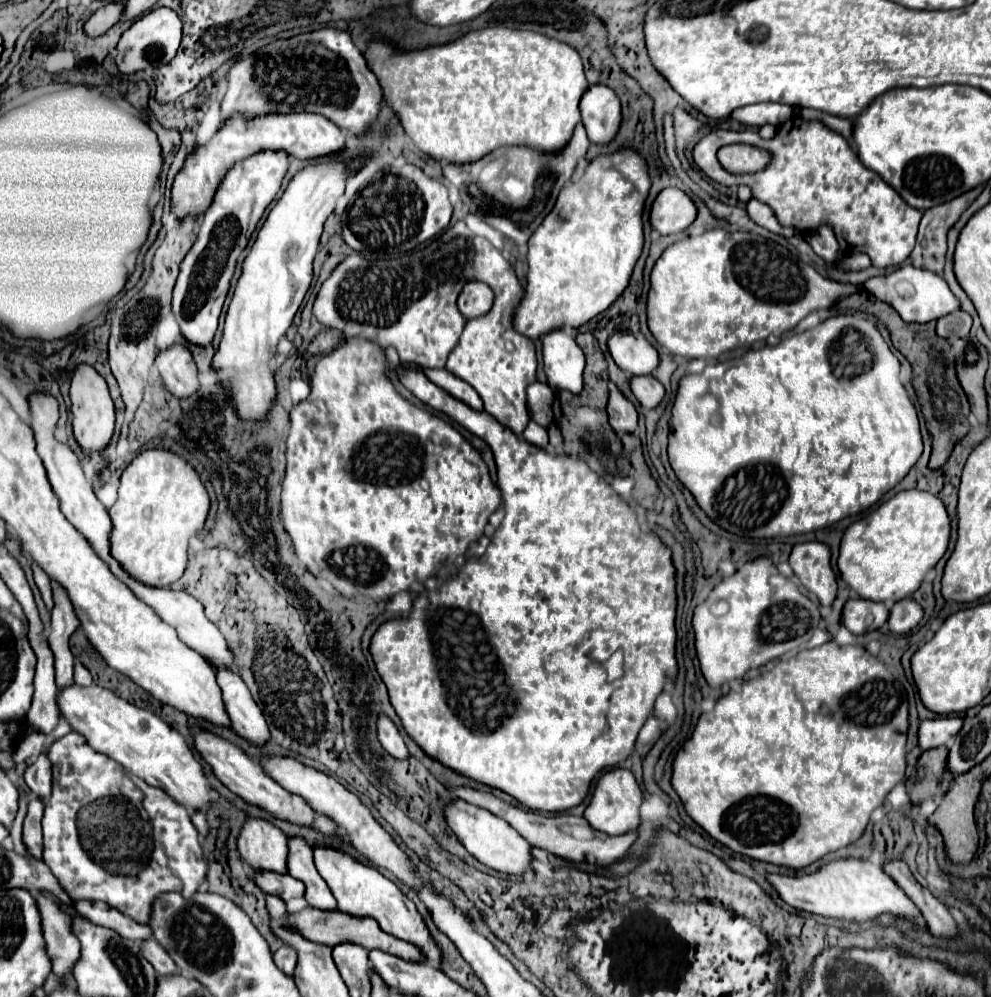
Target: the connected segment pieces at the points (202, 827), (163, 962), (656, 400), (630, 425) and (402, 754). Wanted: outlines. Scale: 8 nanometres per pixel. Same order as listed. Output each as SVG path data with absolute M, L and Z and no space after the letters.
M193 813L191 821L197 828L198 832L203 838L206 838L209 834L209 825L206 821L205 813Z
M156 939L144 941L142 951L144 951L144 957L152 963L152 967L156 969L158 975L176 975L178 973L176 963L172 961L172 957L166 953L166 949Z
M634 377L632 379L632 393L642 407L654 409L662 403L662 399L666 395L666 389L654 377Z
M612 383L610 385L610 403L608 403L608 417L612 429L622 433L634 433L638 425L638 411L636 405Z
M380 717L378 723L378 739L382 743L382 747L394 757L394 759L408 759L410 751L400 735L400 731L396 729L396 725L388 719L388 717Z

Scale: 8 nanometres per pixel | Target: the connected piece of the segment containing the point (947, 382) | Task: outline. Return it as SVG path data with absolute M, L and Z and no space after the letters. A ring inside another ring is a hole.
M868 291L856 293L850 299L842 303L842 307L858 309L864 313L876 315L890 331L890 337L894 341L894 347L912 363L914 367L914 387L918 393L918 401L922 405L922 413L926 417L928 429L932 433L932 457L930 465L932 469L942 467L948 461L948 455L952 453L954 445L968 433L970 423L968 423L968 413L970 413L970 403L968 397L956 377L956 357L952 353L952 345L936 335L936 321L928 321L926 325L920 323L904 323L900 315L884 301L878 301L874 295ZM944 353L946 353L946 363L944 363Z

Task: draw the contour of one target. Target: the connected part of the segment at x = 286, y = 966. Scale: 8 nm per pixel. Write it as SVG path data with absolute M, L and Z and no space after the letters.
M282 945L276 953L274 953L274 963L280 971L284 971L286 975L292 975L294 973L294 967L296 967L296 961L298 961L298 953L294 947L290 945Z

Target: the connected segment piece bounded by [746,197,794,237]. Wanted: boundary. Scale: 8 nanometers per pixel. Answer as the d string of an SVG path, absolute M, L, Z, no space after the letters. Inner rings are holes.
M752 197L752 199L746 203L746 211L748 211L748 215L750 215L750 219L752 219L754 223L770 229L772 233L778 233L778 235L782 235L782 237L792 237L794 235L794 228L780 227L780 223L776 221L776 217L772 215L772 209L770 209L768 205L760 203L758 199Z

